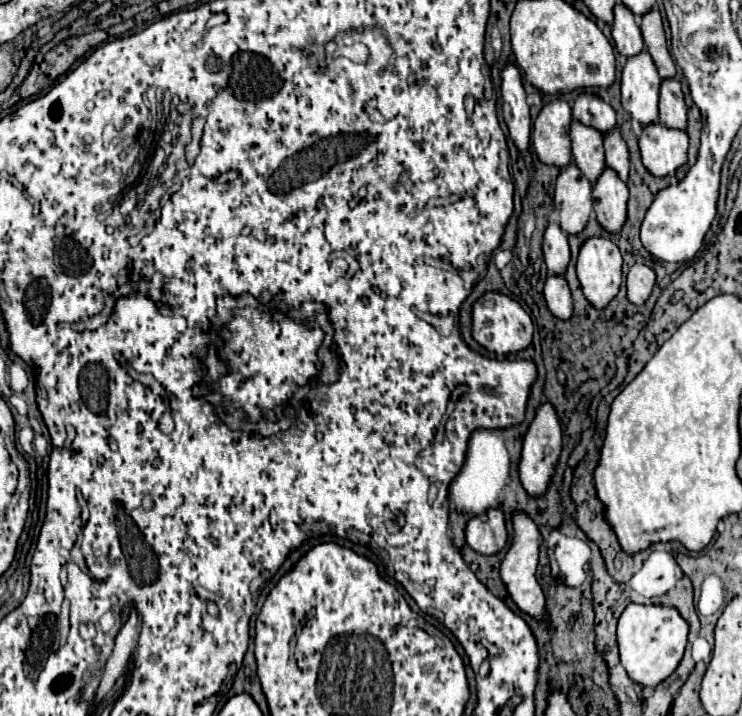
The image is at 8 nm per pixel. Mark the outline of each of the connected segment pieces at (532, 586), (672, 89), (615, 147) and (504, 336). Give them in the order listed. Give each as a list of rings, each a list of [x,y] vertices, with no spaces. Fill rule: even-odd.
[[[516,512],[514,518],[514,540],[512,540],[512,548],[508,550],[502,566],[500,566],[500,576],[512,596],[512,600],[518,604],[518,608],[522,612],[528,612],[530,616],[538,618],[540,622],[548,624],[548,614],[546,614],[546,608],[544,608],[544,594],[542,594],[542,588],[536,580],[536,566],[538,566],[538,528],[536,524],[524,514],[524,512]]]
[[[664,80],[660,88],[660,124],[686,130],[686,104],[678,80]]]
[[[614,128],[604,136],[604,148],[606,148],[606,164],[612,168],[624,182],[628,180],[630,172],[630,160],[628,160],[628,148],[626,142],[620,136],[620,130]]]
[[[488,292],[488,296],[482,296],[472,310],[472,334],[478,344],[482,344],[488,352],[496,356],[508,356],[522,352],[530,342],[534,333],[534,323],[528,314],[510,300],[508,296],[500,292]]]

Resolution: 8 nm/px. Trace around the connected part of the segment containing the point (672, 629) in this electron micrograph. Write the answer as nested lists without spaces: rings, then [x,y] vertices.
[[[628,604],[618,620],[620,660],[628,676],[648,688],[666,680],[680,664],[688,642],[688,622],[672,606],[662,604]]]

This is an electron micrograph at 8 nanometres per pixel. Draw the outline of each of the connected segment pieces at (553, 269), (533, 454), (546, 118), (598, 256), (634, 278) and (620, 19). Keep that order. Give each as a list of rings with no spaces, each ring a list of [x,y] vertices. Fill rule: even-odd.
[[[550,224],[544,234],[544,262],[548,266],[548,276],[564,276],[570,264],[568,236],[558,224]]]
[[[542,404],[538,408],[534,422],[530,424],[530,428],[526,432],[524,448],[522,448],[522,460],[520,460],[520,482],[522,482],[524,490],[528,492],[528,496],[540,498],[546,494],[550,480],[554,476],[554,468],[558,464],[558,458],[560,458],[560,452],[562,452],[562,430],[558,424],[556,410],[550,404]]]
[[[554,100],[542,108],[532,130],[532,146],[540,162],[558,168],[572,162],[570,122],[572,110],[564,100]]]
[[[608,238],[586,240],[580,248],[576,272],[586,300],[596,310],[604,310],[622,284],[622,256],[618,246]]]
[[[634,264],[626,276],[628,300],[636,306],[642,306],[648,300],[654,282],[656,282],[656,274],[652,268],[648,268],[646,264]]]
[[[616,4],[616,8],[614,8],[612,38],[614,38],[616,50],[626,58],[636,56],[644,50],[644,40],[642,40],[640,28],[636,24],[636,18],[624,4]]]

